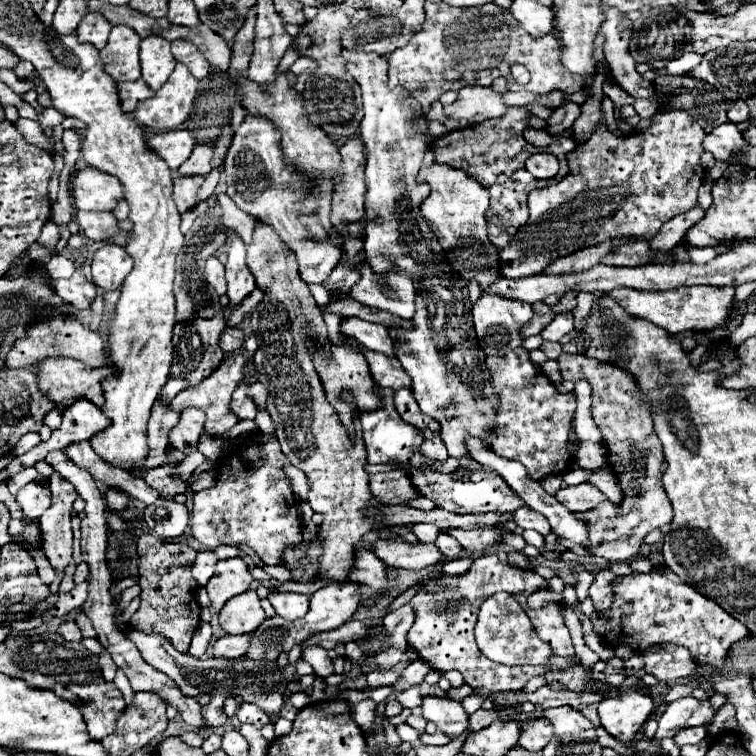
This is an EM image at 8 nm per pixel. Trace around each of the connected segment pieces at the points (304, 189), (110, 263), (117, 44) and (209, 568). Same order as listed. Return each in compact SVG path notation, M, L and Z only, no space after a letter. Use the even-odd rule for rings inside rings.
M246 117L238 127L232 145L228 149L224 167L226 167L226 183L228 195L232 201L248 215L260 219L266 225L272 225L282 241L296 253L300 277L306 283L324 283L332 269L342 259L342 251L334 243L316 243L310 241L306 229L298 221L298 213L320 213L320 223L330 229L330 199L332 199L332 183L324 179L318 185L318 195L312 195L312 185L306 177L298 175L292 165L282 161L282 151L278 147L278 133L270 127L272 123L258 117Z
M108 243L94 253L92 283L104 291L118 289L132 269L132 259L124 247Z
M114 25L100 59L108 75L116 81L140 79L140 35L128 25Z
M204 551L198 553L194 565L192 565L192 577L198 581L200 587L204 587L208 583L208 579L214 575L214 565L216 565L218 557L214 551Z

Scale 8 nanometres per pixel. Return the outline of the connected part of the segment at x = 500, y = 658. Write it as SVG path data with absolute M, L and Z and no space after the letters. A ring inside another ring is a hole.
M496 593L482 603L474 633L480 651L496 663L540 665L546 663L548 657L552 657L552 649L546 643L542 643L542 639L538 639L528 615L522 611L520 603L510 593Z

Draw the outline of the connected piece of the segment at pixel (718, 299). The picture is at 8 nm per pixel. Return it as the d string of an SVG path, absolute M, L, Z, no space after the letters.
M694 285L680 287L678 291L630 291L628 287L620 287L618 291L610 291L626 313L634 313L654 325L666 329L670 335L682 331L714 331L728 321L730 307L734 301L734 287L712 287L712 285Z

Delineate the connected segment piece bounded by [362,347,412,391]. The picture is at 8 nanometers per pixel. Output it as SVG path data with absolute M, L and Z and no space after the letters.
M362 347L362 353L366 355L366 361L370 363L370 371L374 375L374 381L380 387L386 389L402 389L402 387L412 387L410 385L410 377L406 375L406 371L402 371L402 365L396 357L386 357L386 355L378 355L376 351L370 351L366 347Z

